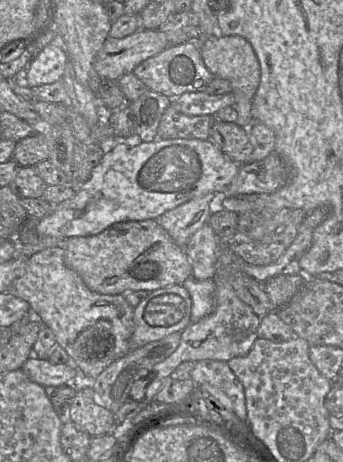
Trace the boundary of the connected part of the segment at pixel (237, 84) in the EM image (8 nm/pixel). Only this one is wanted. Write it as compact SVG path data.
M239 35L212 36L199 45L202 60L214 77L226 79L231 83L237 111L236 124L249 128L254 120L251 114L252 99L260 83L260 64L251 44Z

